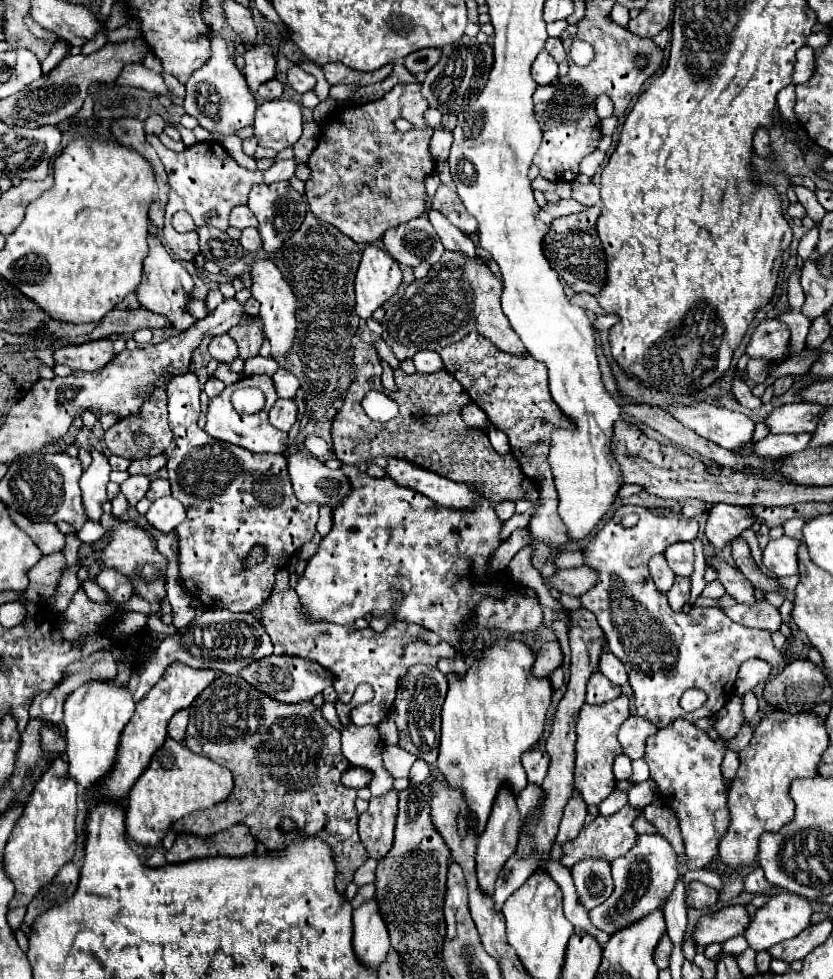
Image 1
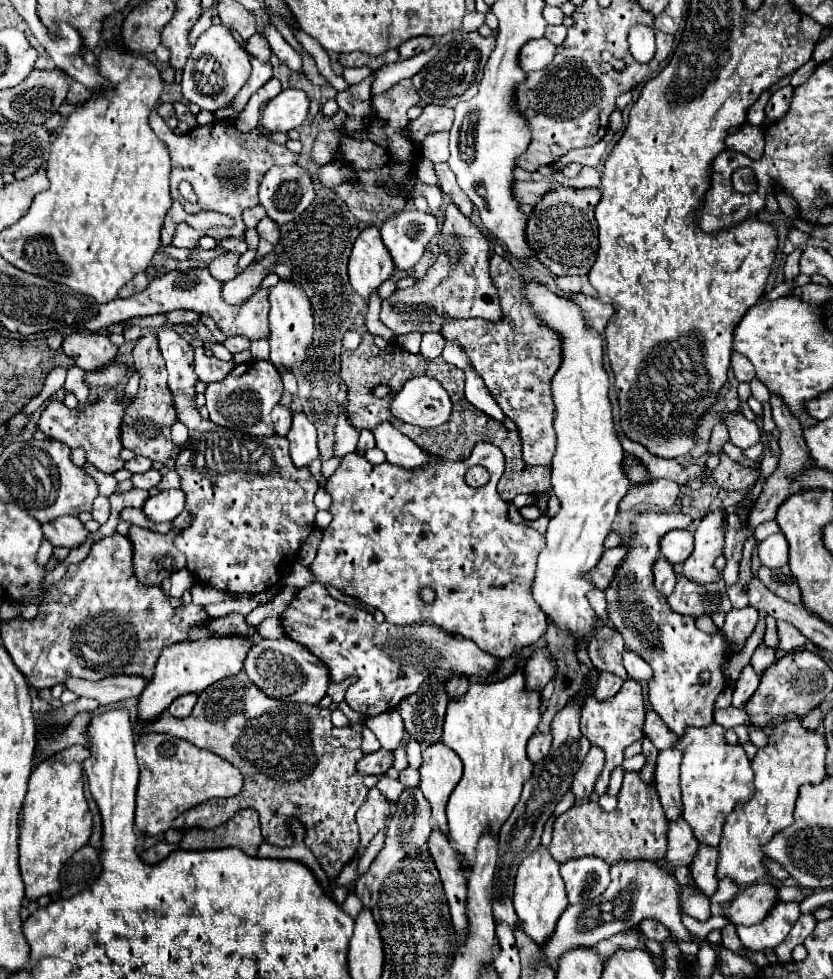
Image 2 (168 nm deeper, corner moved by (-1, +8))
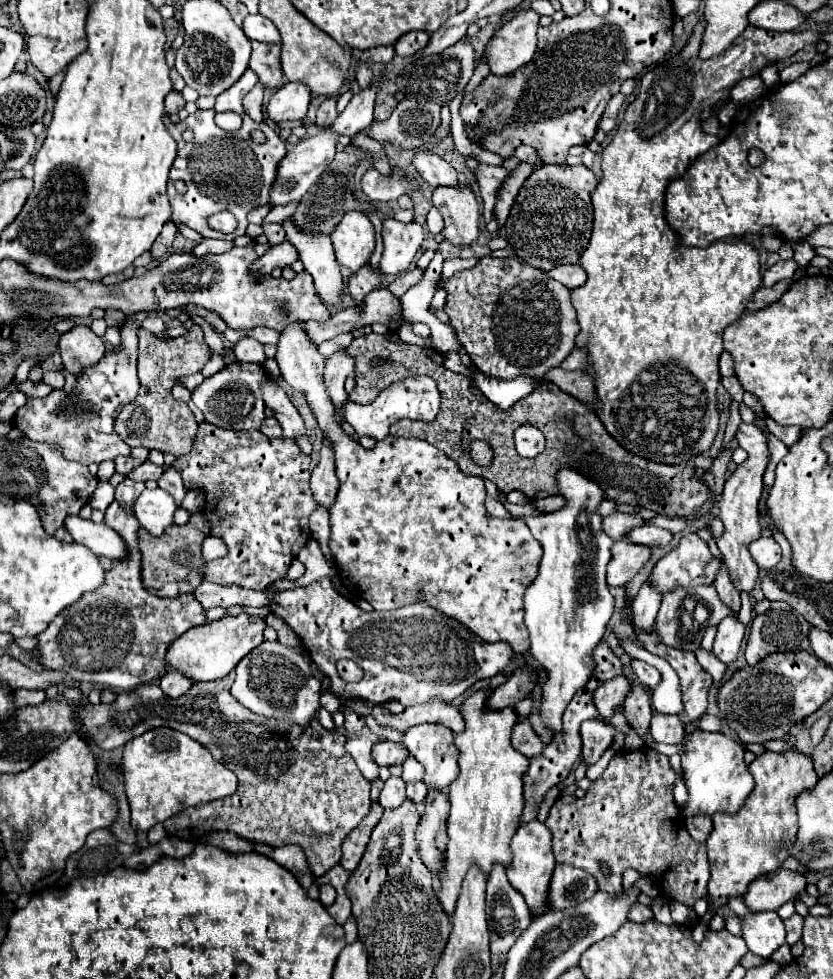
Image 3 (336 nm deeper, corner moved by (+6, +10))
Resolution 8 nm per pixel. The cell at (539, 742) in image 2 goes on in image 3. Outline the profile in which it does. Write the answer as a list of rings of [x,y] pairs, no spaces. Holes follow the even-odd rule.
[[[525,718],[525,720],[519,720],[517,724],[515,724],[515,728],[513,728],[513,746],[523,754],[523,756],[527,756],[527,758],[531,758],[531,756],[535,756],[535,754],[539,754],[541,750],[543,750],[543,742],[541,742],[541,738],[535,734],[535,730],[533,730],[533,726],[529,724],[529,720]]]

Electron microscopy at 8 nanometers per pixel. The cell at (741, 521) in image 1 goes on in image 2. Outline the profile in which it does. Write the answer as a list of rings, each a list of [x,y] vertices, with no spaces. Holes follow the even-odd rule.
[[[710,512],[702,518],[694,532],[694,550],[684,564],[674,564],[678,576],[692,578],[698,584],[710,584],[720,580],[720,572],[714,568],[714,560],[724,550],[724,532],[720,528],[724,512]]]

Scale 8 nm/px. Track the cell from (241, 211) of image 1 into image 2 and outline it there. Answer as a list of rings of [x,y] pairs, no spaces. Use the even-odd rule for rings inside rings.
[[[254,206],[248,208],[248,212],[244,212],[244,222],[248,228],[256,228],[256,224],[266,216],[266,210],[262,206]]]

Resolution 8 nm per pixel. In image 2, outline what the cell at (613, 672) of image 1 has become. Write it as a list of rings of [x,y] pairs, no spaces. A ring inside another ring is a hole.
[[[624,652],[624,668],[626,668],[628,676],[638,682],[648,682],[654,676],[652,668],[634,652]]]

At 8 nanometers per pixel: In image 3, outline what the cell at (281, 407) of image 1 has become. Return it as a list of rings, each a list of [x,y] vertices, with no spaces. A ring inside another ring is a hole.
[[[265,418],[265,422],[263,422],[263,426],[261,426],[261,432],[265,434],[265,436],[269,436],[269,438],[279,438],[279,436],[283,436],[283,432],[281,432],[281,426],[279,426],[279,422],[277,422],[277,418]]]

